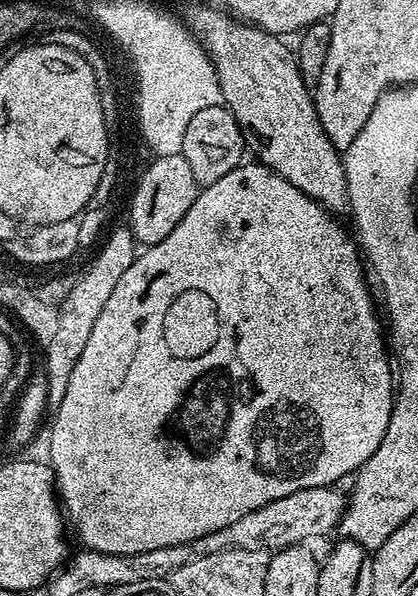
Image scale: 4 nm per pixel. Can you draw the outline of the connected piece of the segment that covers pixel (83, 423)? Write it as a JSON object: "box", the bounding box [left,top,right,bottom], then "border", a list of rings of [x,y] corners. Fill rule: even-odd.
{"box":[49,161,397,555],"border":[[[247,161],[234,167],[229,173],[225,173],[225,177],[221,177],[221,181],[202,188],[199,196],[193,201],[189,213],[185,213],[185,217],[181,217],[177,229],[173,229],[173,233],[169,233],[169,237],[165,237],[165,241],[146,248],[133,261],[133,265],[129,265],[129,269],[125,269],[121,281],[117,281],[117,289],[113,289],[113,294],[109,297],[105,309],[101,309],[101,317],[97,317],[97,325],[93,325],[93,333],[85,344],[81,357],[77,357],[77,365],[73,365],[73,377],[69,377],[69,389],[65,389],[65,401],[61,401],[61,405],[54,412],[55,424],[51,427],[49,466],[55,472],[57,495],[70,526],[71,523],[75,526],[75,531],[79,534],[79,539],[83,542],[82,546],[86,550],[100,551],[110,555],[132,555],[133,553],[145,553],[149,549],[165,549],[165,545],[191,543],[197,537],[205,537],[205,533],[213,533],[217,529],[225,529],[229,525],[233,525],[233,521],[245,517],[245,513],[253,513],[253,509],[261,509],[265,505],[269,505],[269,501],[277,501],[277,497],[289,497],[289,493],[297,493],[301,489],[329,487],[338,484],[340,482],[338,479],[343,479],[346,475],[347,478],[354,476],[359,467],[365,465],[365,461],[369,461],[369,457],[373,457],[377,445],[381,445],[381,437],[385,437],[385,433],[389,429],[391,404],[397,387],[393,382],[393,371],[391,375],[391,363],[387,360],[387,347],[383,344],[383,327],[379,324],[379,315],[375,312],[375,303],[371,300],[367,279],[363,276],[365,263],[361,258],[360,244],[353,238],[352,232],[350,230],[347,232],[335,219],[338,218],[332,212],[322,207],[317,200],[311,199],[301,189],[297,189],[297,185],[285,181],[285,177],[269,170],[258,161]]]}

